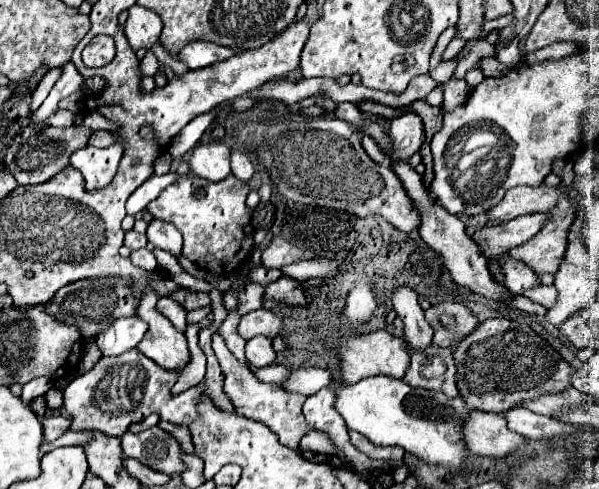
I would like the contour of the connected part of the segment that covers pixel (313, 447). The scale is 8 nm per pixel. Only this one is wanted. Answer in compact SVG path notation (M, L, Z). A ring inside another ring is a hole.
M311 430L309 434L305 434L299 442L299 448L311 450L311 452L317 452L317 454L327 454L327 456L333 456L333 454L339 452L337 446L333 446L333 440L327 434L321 434L317 430Z

